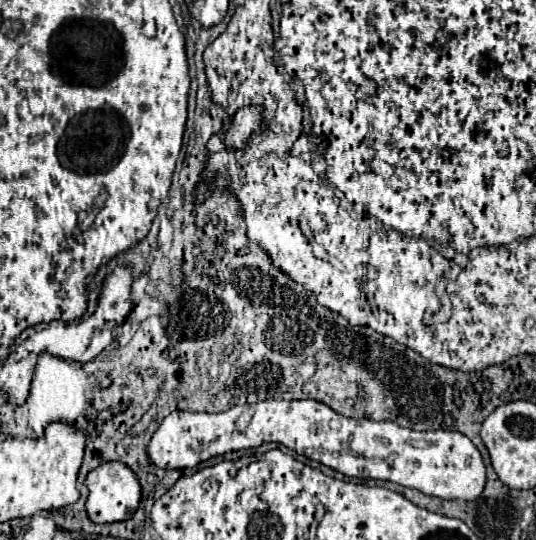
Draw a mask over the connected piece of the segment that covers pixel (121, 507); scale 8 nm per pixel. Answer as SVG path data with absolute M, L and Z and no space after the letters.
M110 461L104 463L96 469L92 469L86 475L86 487L88 487L88 501L86 501L86 513L90 521L94 523L114 523L114 521L124 521L128 519L140 501L140 483L136 475L120 461Z

